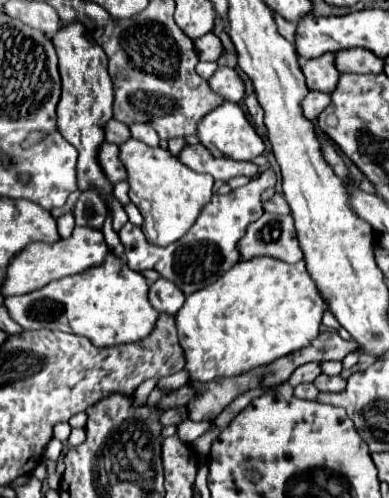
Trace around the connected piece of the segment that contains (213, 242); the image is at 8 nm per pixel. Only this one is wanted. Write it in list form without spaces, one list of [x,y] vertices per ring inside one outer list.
[[[267,168],[265,172],[261,172],[261,176],[253,178],[243,188],[231,190],[231,194],[227,194],[227,196],[215,194],[205,204],[205,210],[201,210],[197,222],[193,224],[193,230],[189,230],[189,234],[185,234],[185,238],[181,238],[181,242],[173,242],[169,246],[153,246],[151,242],[147,242],[147,238],[139,226],[133,226],[131,222],[127,222],[119,230],[119,240],[125,246],[123,256],[127,258],[129,268],[135,272],[153,268],[163,278],[169,278],[171,282],[175,282],[175,286],[181,288],[181,292],[187,296],[213,284],[221,274],[225,274],[227,270],[231,270],[231,266],[235,266],[239,262],[241,256],[237,254],[237,240],[245,234],[245,228],[263,214],[261,192],[265,188],[273,186],[275,180],[277,180],[275,172],[271,168]]]

